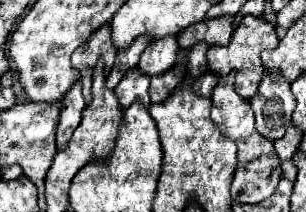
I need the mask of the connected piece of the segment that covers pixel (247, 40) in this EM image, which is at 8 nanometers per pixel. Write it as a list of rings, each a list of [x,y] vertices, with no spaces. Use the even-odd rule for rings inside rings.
[[[244,16],[240,26],[234,30],[228,46],[208,48],[208,52],[206,52],[208,68],[220,76],[228,74],[230,70],[236,70],[236,92],[240,96],[244,96],[246,100],[250,100],[256,94],[258,84],[264,76],[264,64],[260,60],[260,54],[262,54],[262,50],[272,50],[274,46],[278,46],[278,36],[276,36],[274,26],[270,22],[266,22],[262,16]]]

